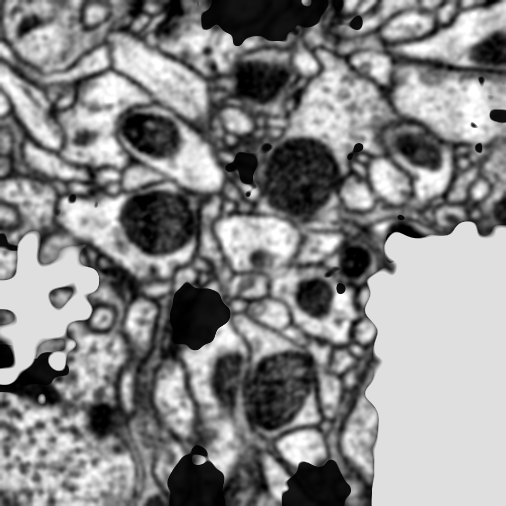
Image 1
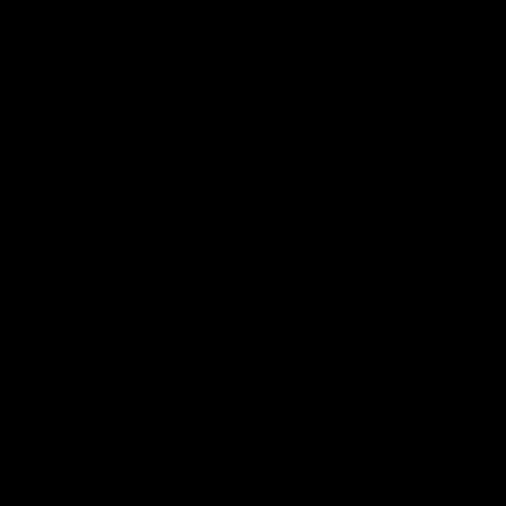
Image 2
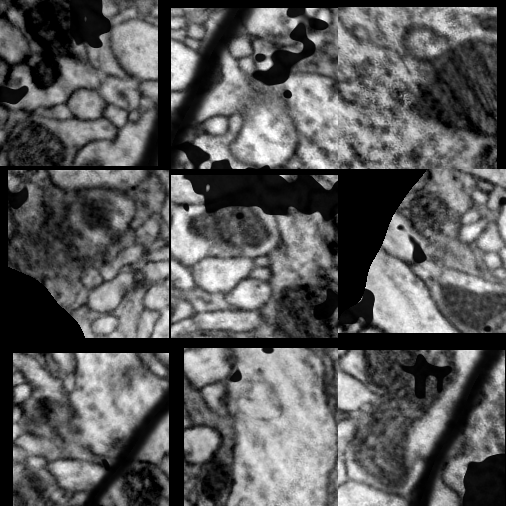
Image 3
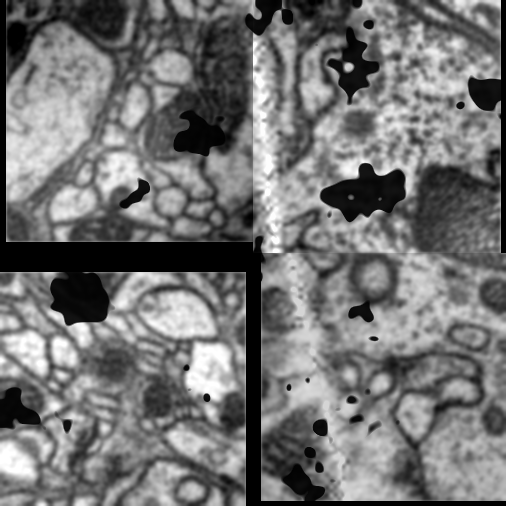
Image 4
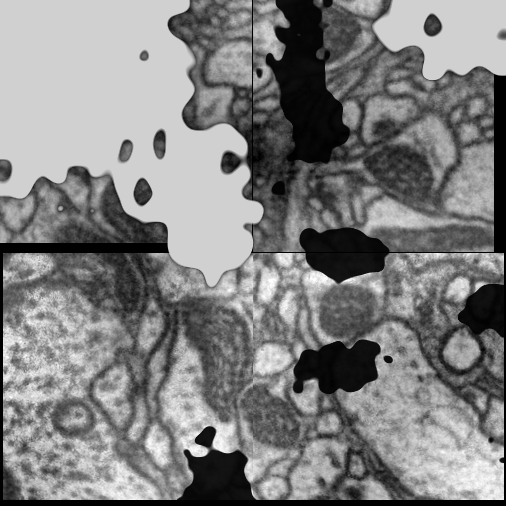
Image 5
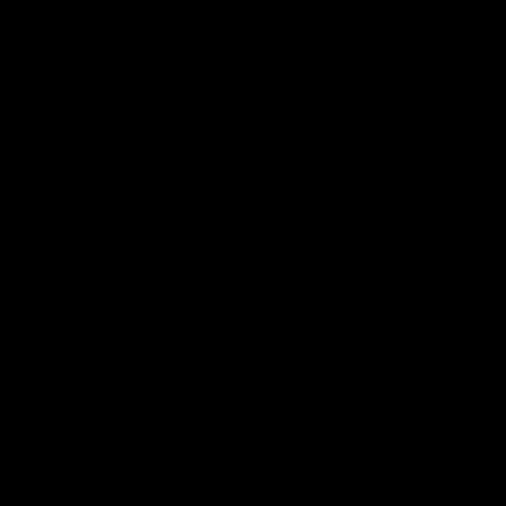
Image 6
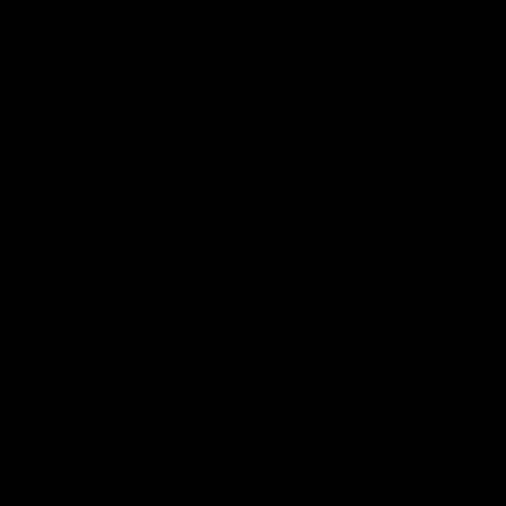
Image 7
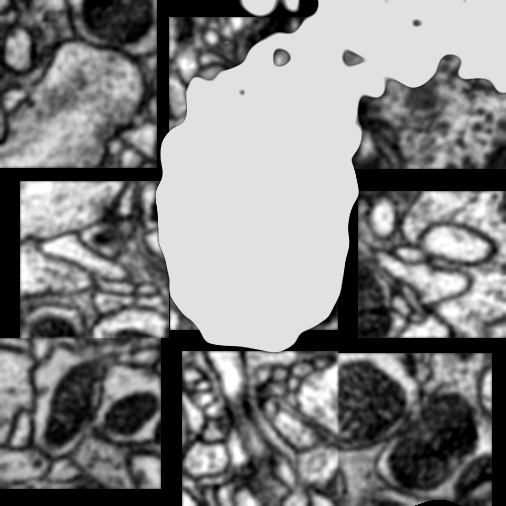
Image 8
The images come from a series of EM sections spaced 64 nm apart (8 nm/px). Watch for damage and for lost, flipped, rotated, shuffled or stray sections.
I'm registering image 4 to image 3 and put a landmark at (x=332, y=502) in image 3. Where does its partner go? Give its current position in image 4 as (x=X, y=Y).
(x=115, y=94)

